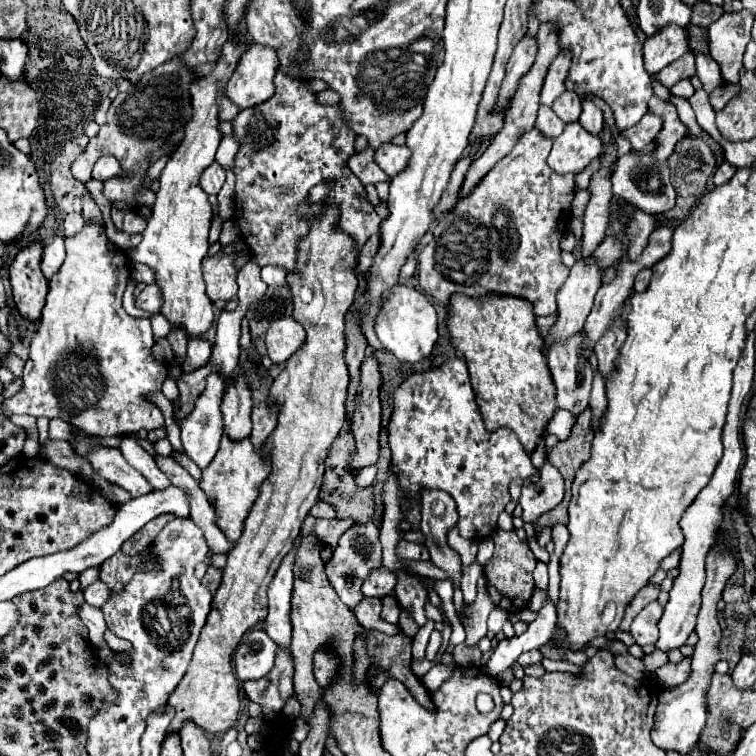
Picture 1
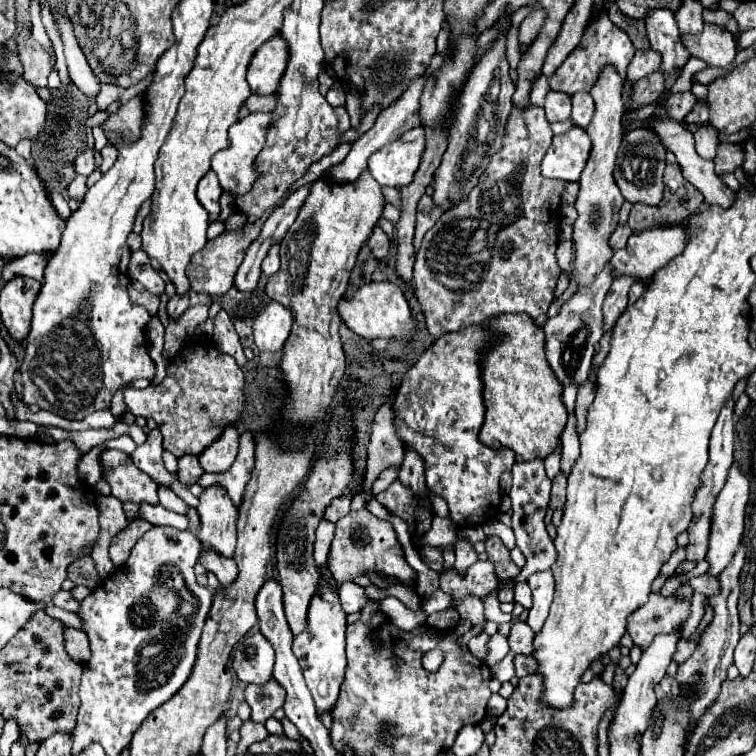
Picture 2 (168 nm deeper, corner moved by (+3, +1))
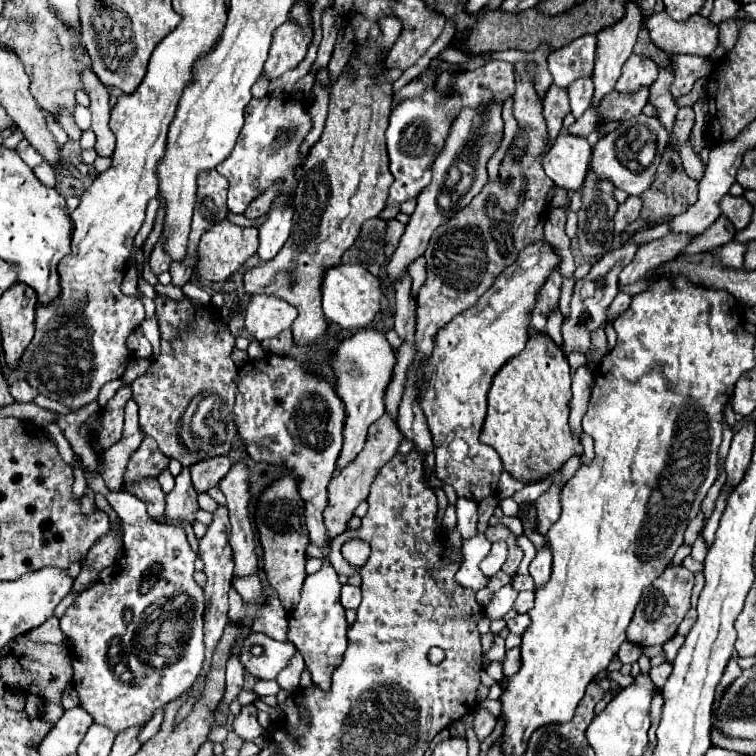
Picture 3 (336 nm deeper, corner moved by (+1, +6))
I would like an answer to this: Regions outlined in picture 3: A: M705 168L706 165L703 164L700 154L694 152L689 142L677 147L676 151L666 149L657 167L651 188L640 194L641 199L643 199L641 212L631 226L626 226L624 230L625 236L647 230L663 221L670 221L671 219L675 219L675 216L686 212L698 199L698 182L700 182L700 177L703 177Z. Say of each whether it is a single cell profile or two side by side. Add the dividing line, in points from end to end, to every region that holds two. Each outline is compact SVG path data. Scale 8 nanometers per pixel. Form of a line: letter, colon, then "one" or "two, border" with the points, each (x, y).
A: two, border (676, 150), (683, 164), (683, 169), (697, 182)

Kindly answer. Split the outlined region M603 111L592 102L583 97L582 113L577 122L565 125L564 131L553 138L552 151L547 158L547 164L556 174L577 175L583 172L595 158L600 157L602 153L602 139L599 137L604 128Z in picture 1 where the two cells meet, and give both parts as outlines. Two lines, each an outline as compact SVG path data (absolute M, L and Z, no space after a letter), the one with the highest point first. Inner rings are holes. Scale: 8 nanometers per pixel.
M583 97L582 100L582 113L578 117L578 122L584 127L589 134L599 136L604 128L603 111L592 102Z
M580 122L565 125L564 131L553 138L547 164L556 174L577 175L602 153L602 139L589 134Z

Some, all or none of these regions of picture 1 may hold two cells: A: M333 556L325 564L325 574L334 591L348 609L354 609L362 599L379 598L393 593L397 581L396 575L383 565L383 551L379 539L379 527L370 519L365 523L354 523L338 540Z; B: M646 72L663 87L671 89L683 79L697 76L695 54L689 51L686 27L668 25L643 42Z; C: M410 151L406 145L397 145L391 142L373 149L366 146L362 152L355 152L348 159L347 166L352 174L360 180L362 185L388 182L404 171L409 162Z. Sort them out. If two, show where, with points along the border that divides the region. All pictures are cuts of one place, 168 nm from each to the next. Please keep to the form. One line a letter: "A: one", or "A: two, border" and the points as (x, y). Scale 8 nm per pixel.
A: two, border (383, 565), (374, 569), (363, 580), (360, 587), (363, 598)
B: two, border (689, 51), (686, 51), (652, 74)
C: two, border (377, 149), (374, 161), (391, 178)

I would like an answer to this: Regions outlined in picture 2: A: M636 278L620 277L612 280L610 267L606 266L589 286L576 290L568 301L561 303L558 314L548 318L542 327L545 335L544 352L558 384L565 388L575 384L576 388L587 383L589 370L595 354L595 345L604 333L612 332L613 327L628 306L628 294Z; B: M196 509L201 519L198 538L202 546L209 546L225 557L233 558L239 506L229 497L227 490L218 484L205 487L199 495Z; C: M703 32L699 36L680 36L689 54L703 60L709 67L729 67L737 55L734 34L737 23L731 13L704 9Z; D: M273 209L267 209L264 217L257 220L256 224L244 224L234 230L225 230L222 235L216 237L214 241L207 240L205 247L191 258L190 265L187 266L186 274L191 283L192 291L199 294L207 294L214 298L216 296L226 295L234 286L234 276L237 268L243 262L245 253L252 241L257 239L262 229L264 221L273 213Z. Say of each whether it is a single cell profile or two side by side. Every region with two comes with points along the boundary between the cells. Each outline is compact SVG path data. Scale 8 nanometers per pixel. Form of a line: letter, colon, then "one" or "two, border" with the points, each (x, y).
A: two, border (613, 280), (601, 306), (601, 329), (604, 332)
B: one
C: two, border (704, 22), (720, 24), (727, 27), (733, 34)
D: one

